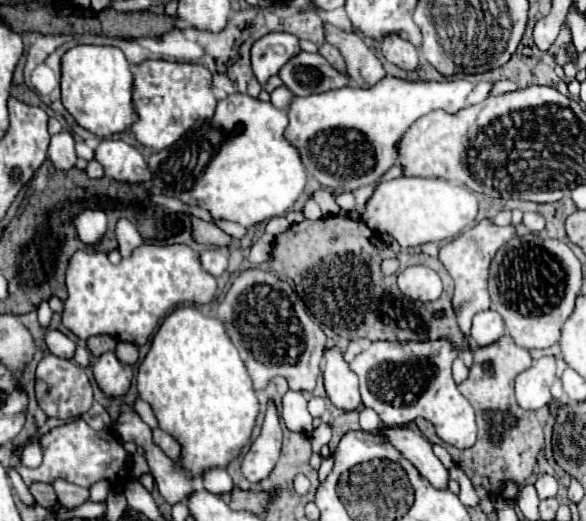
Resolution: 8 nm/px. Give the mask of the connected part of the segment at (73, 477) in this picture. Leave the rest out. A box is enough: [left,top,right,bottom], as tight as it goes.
[16,418,128,488]

